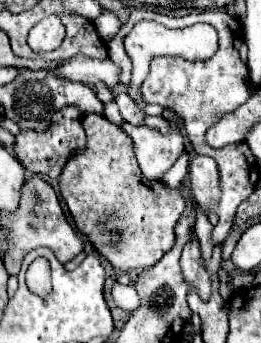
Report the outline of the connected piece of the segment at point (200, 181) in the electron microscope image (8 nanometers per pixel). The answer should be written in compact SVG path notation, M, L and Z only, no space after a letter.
M195 156L189 164L189 178L193 198L199 206L211 208L219 200L219 172L209 156Z

